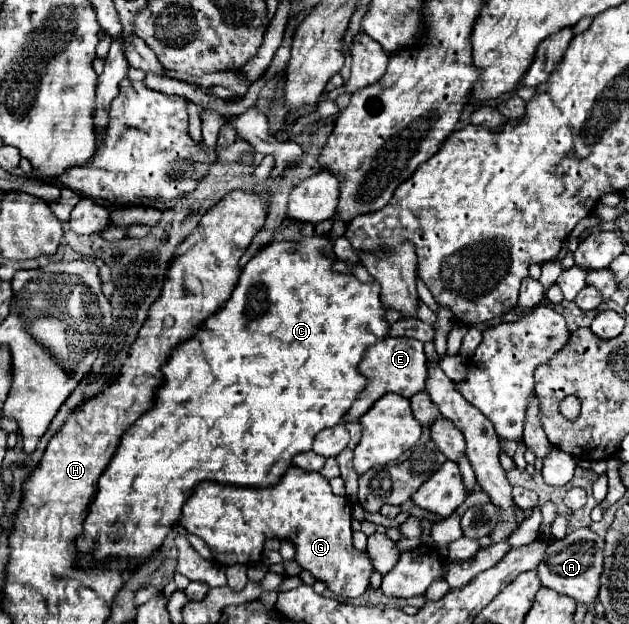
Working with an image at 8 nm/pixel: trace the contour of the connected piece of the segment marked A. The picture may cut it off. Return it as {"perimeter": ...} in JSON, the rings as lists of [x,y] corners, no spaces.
{"perimeter":[[[589,527],[571,531],[567,537],[553,541],[551,547],[547,549],[545,559],[537,567],[541,583],[545,587],[555,589],[557,593],[569,595],[571,599],[575,599],[577,603],[583,603],[585,607],[591,607],[597,601],[597,595],[601,589],[603,549],[605,549],[605,541]]]}

